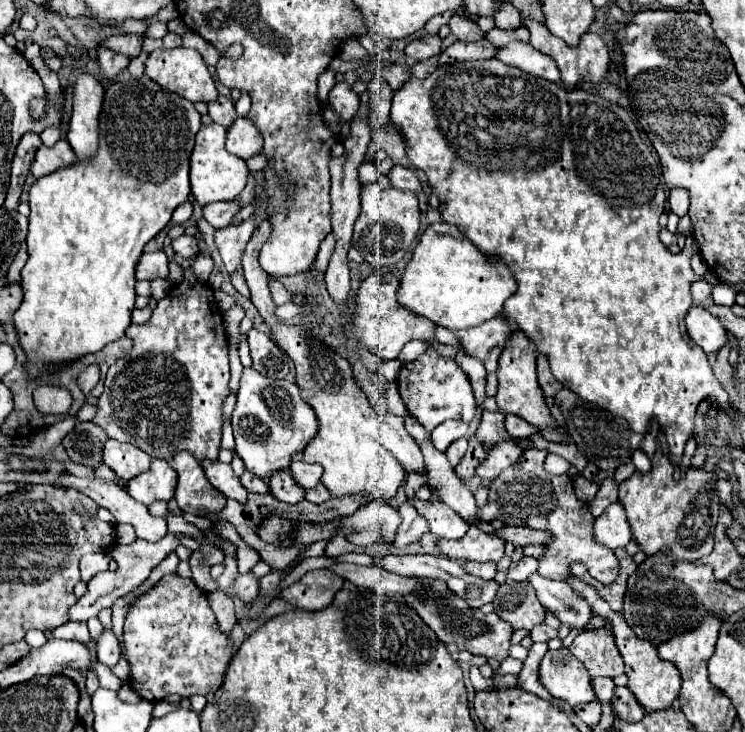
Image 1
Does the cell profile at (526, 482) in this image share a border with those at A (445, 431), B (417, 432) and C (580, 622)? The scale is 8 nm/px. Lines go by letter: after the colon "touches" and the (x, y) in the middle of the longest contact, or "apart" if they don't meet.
A: apart
B: touches (479, 519)
C: touches (550, 578)

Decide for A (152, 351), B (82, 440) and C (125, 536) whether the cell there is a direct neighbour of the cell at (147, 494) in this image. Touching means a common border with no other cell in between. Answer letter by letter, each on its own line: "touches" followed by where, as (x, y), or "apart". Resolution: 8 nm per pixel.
A: touches (160, 458)
B: apart
C: apart

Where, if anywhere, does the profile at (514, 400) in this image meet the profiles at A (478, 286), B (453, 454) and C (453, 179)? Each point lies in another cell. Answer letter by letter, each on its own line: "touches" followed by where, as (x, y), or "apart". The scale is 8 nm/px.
A: apart
B: apart
C: touches (527, 338)

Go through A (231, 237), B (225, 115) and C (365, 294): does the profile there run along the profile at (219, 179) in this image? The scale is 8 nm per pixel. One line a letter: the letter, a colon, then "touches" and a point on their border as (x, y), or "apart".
A: apart
B: touches (219, 124)
C: apart

